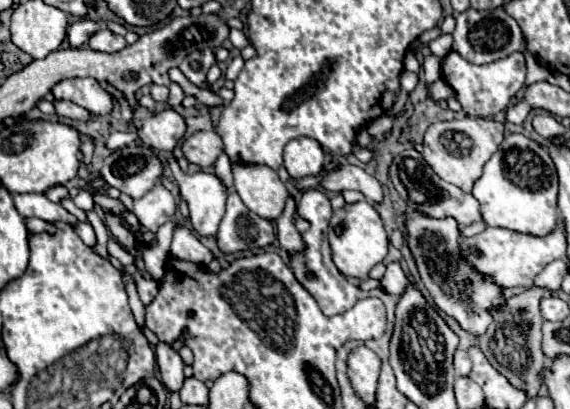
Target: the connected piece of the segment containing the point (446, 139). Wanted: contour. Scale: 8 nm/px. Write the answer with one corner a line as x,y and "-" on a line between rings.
481,117
441,121
429,125
429,129
425,131
423,159
443,181
457,185
465,193
471,193
471,187
479,179
483,165
489,161
491,153
495,153
501,141
503,141
503,123
481,119

